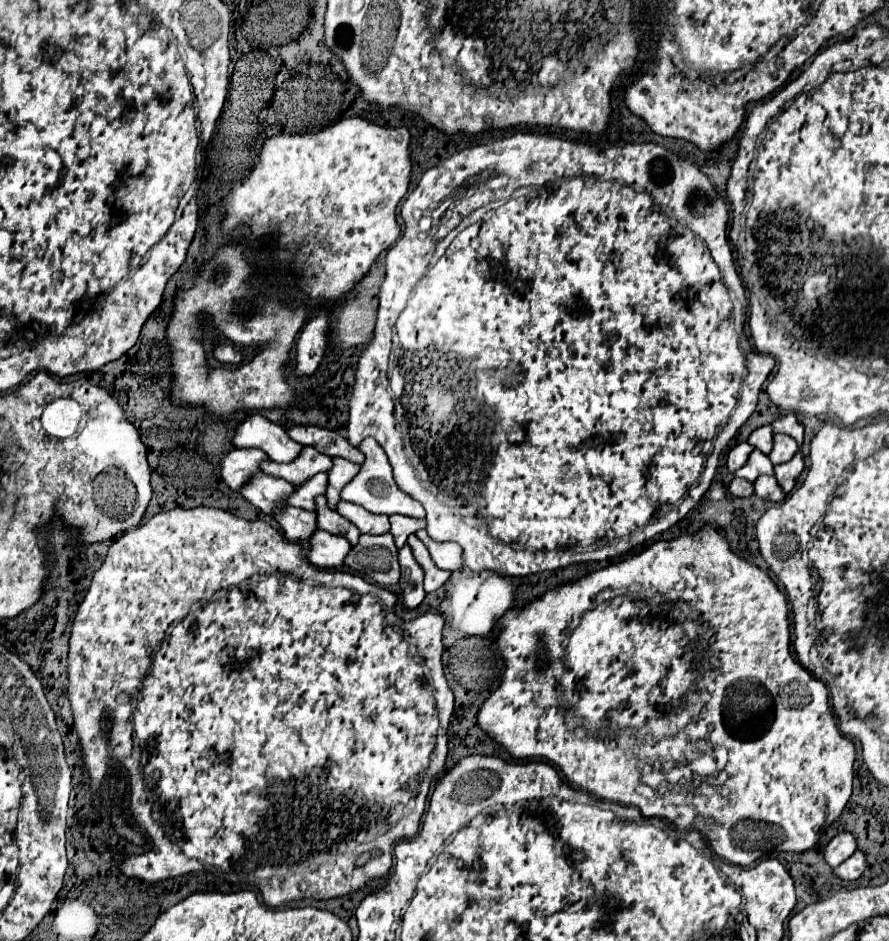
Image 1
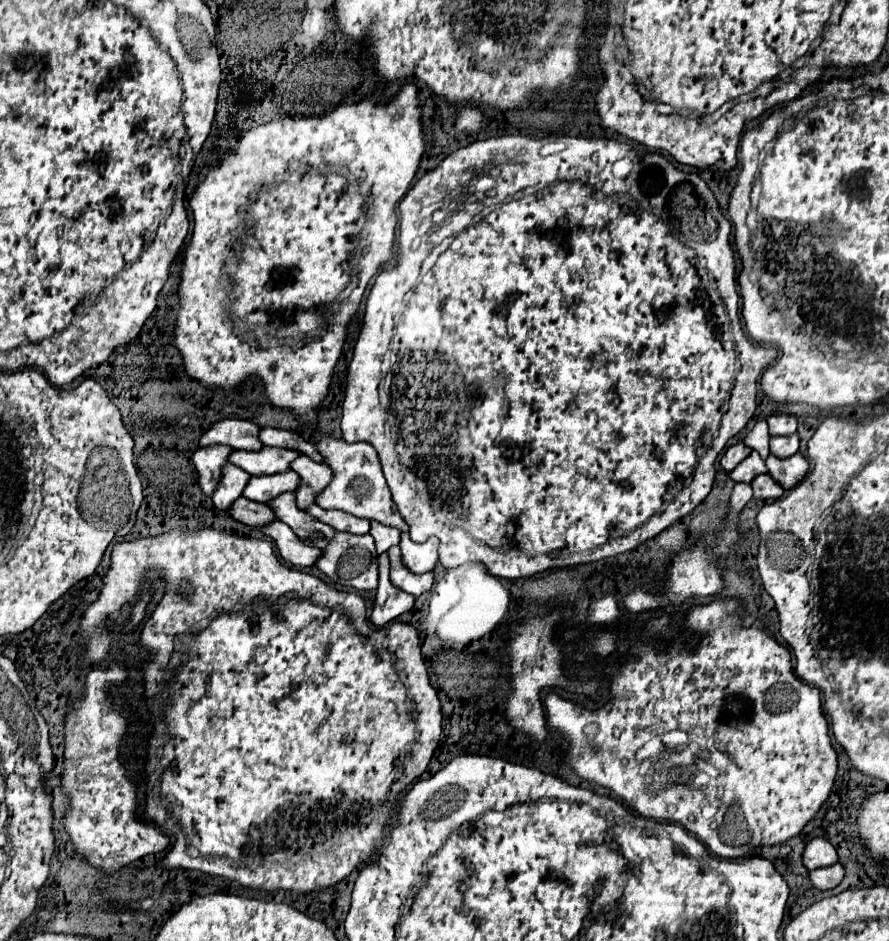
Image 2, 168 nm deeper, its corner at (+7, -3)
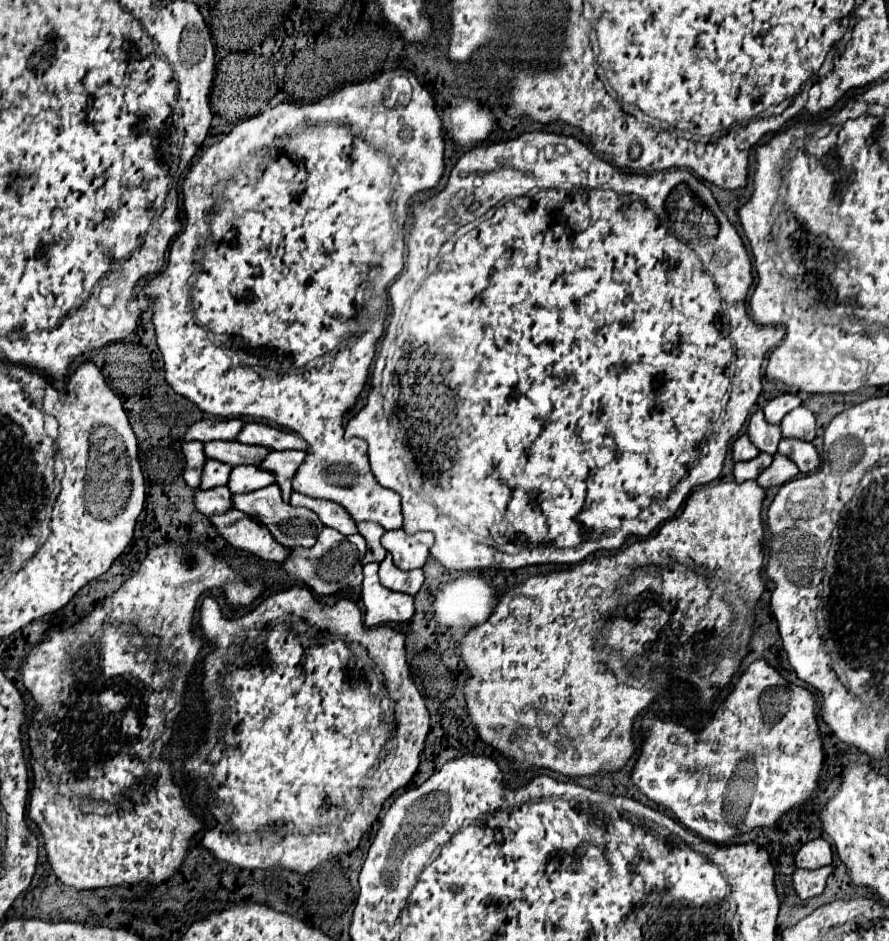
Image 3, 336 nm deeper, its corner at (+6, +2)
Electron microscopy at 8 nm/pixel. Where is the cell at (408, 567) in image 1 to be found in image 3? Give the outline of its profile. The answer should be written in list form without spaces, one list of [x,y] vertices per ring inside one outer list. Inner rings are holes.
[[[378,563],[364,565],[362,601],[366,607],[364,625],[376,627],[392,621],[408,621],[414,615],[414,597],[390,591],[380,585]]]

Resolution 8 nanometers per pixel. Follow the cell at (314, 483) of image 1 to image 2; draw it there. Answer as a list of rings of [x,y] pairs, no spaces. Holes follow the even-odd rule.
[[[293,470],[279,472],[273,476],[251,476],[249,484],[245,486],[243,496],[247,500],[267,502],[283,492],[293,492],[297,488],[297,484],[299,484],[299,476]]]

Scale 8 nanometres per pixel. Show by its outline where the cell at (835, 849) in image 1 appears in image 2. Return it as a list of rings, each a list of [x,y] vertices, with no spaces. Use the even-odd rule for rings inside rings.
[[[813,838],[807,842],[805,846],[805,854],[803,854],[803,866],[807,870],[815,870],[815,868],[825,868],[835,864],[837,858],[837,850],[833,848],[833,844],[827,838]]]

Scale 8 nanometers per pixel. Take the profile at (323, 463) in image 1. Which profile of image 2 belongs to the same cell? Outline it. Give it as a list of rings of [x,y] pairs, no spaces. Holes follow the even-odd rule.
[[[263,446],[257,452],[247,450],[233,450],[229,454],[229,462],[239,466],[241,470],[249,472],[251,476],[261,474],[277,474],[289,470],[289,464],[299,456],[299,452],[287,450],[287,448],[269,448]]]

